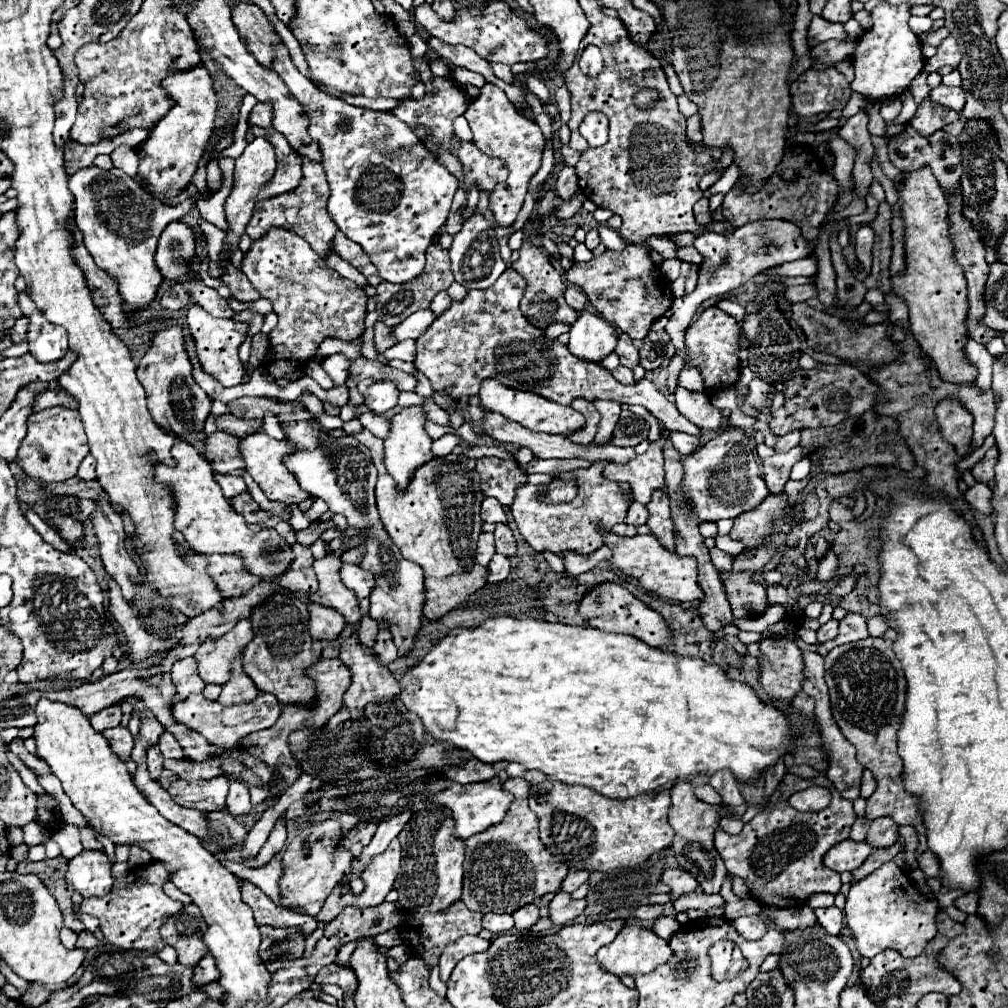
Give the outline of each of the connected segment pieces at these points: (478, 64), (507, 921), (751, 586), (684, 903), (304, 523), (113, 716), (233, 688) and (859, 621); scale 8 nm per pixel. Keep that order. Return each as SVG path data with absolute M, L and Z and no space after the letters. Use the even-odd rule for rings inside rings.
M432 41L430 43L430 47L438 53L438 57L440 59L444 59L446 63L452 63L454 67L464 67L464 69L468 69L468 71L476 71L476 73L480 73L488 83L494 83L494 85L498 85L500 83L500 79L490 71L490 67L488 67L488 63L478 55L478 53L474 53L472 49L468 49L468 47L462 47L462 45L446 45L446 43L442 43L442 41Z
M488 913L488 915L484 915L482 925L484 925L484 929L492 931L494 935L500 935L500 933L512 931L514 919L512 919L512 915L506 915L506 913Z
M730 573L723 585L736 619L757 619L765 613L766 588L752 581L752 573Z
M690 893L674 901L676 911L686 911L686 909L700 909L708 911L712 907L726 907L726 901L722 895L704 895L704 893Z
M288 505L292 509L292 517L290 517L289 523L295 531L301 531L308 528L312 521L303 516L298 505Z
M116 703L116 705L110 705L102 711L98 711L94 717L90 717L90 723L96 731L102 733L108 727L118 727L120 719L122 719L122 707Z
M234 659L230 681L226 681L226 685L222 685L222 693L220 693L218 701L222 705L236 705L236 703L248 703L256 695L258 695L258 689L254 685L254 681L250 681L250 677L242 671L242 661Z
M848 613L844 619L840 619L840 631L836 635L836 639L826 641L818 647L820 655L826 655L830 649L844 645L844 643L852 643L858 639L868 637L868 629L866 629L866 617L858 615L858 613Z

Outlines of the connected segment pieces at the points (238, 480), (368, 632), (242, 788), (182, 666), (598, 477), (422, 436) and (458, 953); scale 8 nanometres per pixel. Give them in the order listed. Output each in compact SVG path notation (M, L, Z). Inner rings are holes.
M216 475L216 481L218 481L218 485L222 487L222 493L224 493L228 499L232 499L232 497L236 497L236 495L240 495L240 493L246 491L246 483L244 483L242 477Z
M364 615L356 625L354 625L354 635L358 637L358 641L366 647L374 647L376 643L376 633L378 633L378 625L372 617Z
M230 781L230 791L228 791L226 807L228 807L228 811L232 815L246 815L252 809L250 791L248 791L246 783L242 783L242 781Z
M194 657L180 659L172 665L172 681L178 689L180 699L186 699L190 693L202 693L204 681L198 677L198 663Z
M596 461L588 469L576 469L560 475L560 479L578 481L578 495L570 503L546 505L538 501L542 493L538 485L526 483L520 489L516 489L516 499L510 505L510 511L514 515L520 535L528 541L532 549L552 551L556 555L562 555L562 551L568 549L574 549L578 553L592 553L604 545L604 533L608 533L616 523L622 523L630 507L628 499L622 497L622 489L614 481L606 481L606 477L602 477L604 467L606 461Z
M406 407L400 413L396 413L390 419L390 431L384 441L384 465L388 473L394 477L398 489L404 489L412 477L412 471L432 459L430 445L432 439L424 429L426 423L426 413L422 413L422 407Z
M464 935L458 941L450 943L444 949L444 953L440 957L440 963L438 963L438 967L440 967L440 979L446 983L448 977L450 977L450 973L452 973L452 969L456 967L456 963L460 959L464 959L470 953L482 953L488 947L490 947L490 941L486 941L486 939L478 937L478 935Z

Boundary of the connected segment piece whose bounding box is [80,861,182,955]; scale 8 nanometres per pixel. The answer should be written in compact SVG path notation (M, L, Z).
M152 861L146 867L132 871L128 877L114 879L108 897L84 899L80 903L80 913L88 913L100 921L100 929L104 933L106 943L116 945L120 949L148 951L156 955L164 947L158 929L168 921L168 917L172 917L182 909L180 901L174 901L164 893L166 881L170 881L166 865L162 865L160 861Z

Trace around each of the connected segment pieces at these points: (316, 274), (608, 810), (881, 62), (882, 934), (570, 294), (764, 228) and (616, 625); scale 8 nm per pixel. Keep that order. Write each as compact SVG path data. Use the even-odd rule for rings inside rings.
M270 229L260 239L254 239L250 251L244 253L240 269L260 295L272 301L274 313L278 315L278 325L270 333L272 353L264 361L264 371L276 379L300 377L298 367L316 353L316 347L326 337L350 341L364 331L366 293L326 267L322 257L288 229Z
M546 781L530 789L530 809L540 821L540 839L546 849L568 869L612 871L634 867L652 853L672 845L674 829L668 823L670 793L666 789L642 793L630 799L608 799L584 787L576 787L576 811L570 811L570 785Z
M882 1L876 5L872 11L872 29L864 31L862 37L858 39L858 47L854 51L854 69L856 69L856 79L850 83L852 91L862 93L866 99L890 99L898 97L910 81L922 71L924 67L924 57L918 37L910 31L908 27L908 17L910 17L910 5L902 3L898 7L888 5Z
M894 861L884 863L868 877L854 881L844 907L846 923L856 937L856 947L860 955L868 959L872 959L884 949L896 949L904 957L920 955L926 943L936 935L936 911L938 901L914 891L908 875Z
M568 285L566 287L566 291L564 291L564 299L566 299L566 303L572 307L572 309L576 309L576 311L582 311L584 307L586 307L586 295L576 287L576 285Z
M784 219L754 221L750 225L738 227L734 233L728 233L728 235L718 235L718 233L708 233L706 231L706 233L698 235L698 239L694 241L694 247L704 257L704 261L700 265L698 285L690 295L684 295L672 300L673 315L668 319L665 330L676 349L676 355L684 361L684 365L682 365L682 369L678 373L678 385L686 387L690 391L708 393L706 387L704 387L700 369L690 365L690 359L688 359L690 353L686 351L685 331L690 326L698 305L702 301L710 299L710 297L718 297L718 295L726 295L726 293L734 291L736 287L748 283L752 277L756 277L758 273L762 273L762 271L766 271L766 269L770 269L774 265L782 265L786 261L796 261L796 259L808 257L812 253L812 247L802 237L800 227L790 223L790 221L784 221ZM768 241L772 243L772 247L766 245ZM722 259L728 259L728 263L722 265Z
M614 581L600 583L592 587L580 601L578 613L584 617L584 625L596 627L602 631L612 631L612 633L626 633L636 639L642 639L646 645L662 649L662 651L672 651L672 629L664 621L664 617L642 603L638 597L634 597L626 587Z

